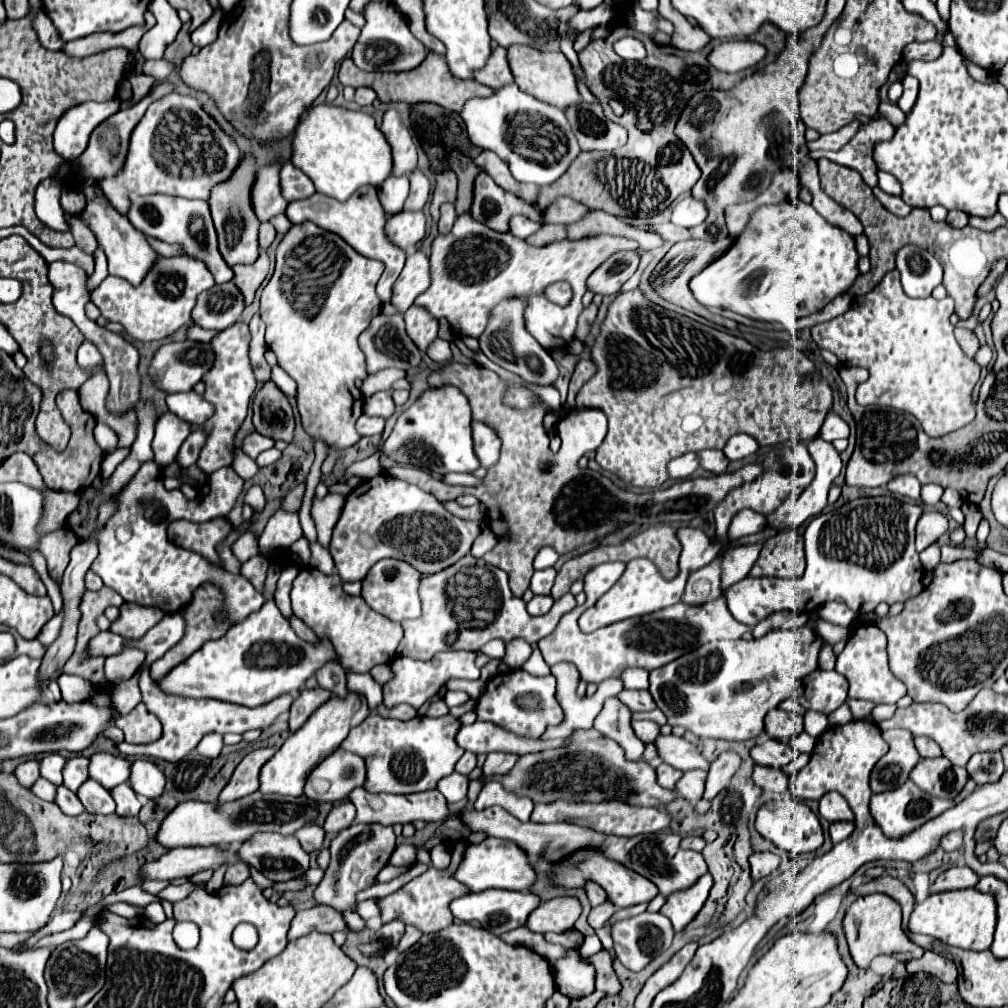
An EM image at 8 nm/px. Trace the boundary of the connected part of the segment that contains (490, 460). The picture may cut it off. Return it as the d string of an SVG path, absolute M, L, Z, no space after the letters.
M472 422L472 430L474 430L474 446L476 446L476 456L480 458L480 464L484 468L490 468L498 462L498 454L500 454L500 438L496 436L496 432L480 422Z

